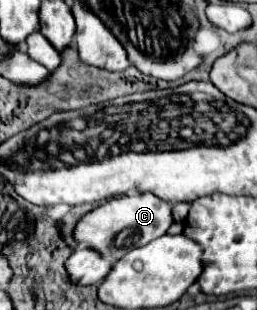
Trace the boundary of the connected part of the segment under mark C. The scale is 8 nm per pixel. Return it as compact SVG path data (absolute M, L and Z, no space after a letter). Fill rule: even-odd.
M144 192L144 194L136 194L136 196L116 196L116 198L106 200L104 204L100 204L98 208L94 208L92 212L84 214L78 220L72 236L78 244L86 244L88 248L96 250L102 258L112 258L114 256L114 260L118 260L120 254L124 254L126 250L146 246L148 242L164 236L166 230L170 228L170 224L172 224L170 204L156 198L154 194ZM120 232L132 234L130 246L122 246L122 244L116 242Z

